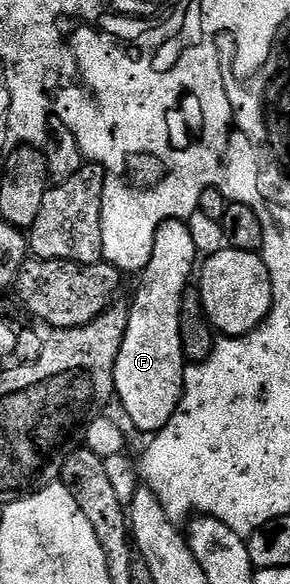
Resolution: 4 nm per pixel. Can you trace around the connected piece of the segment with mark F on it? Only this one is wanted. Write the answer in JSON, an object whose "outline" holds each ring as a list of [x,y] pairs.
{"outline":[[[166,219],[155,234],[149,265],[138,276],[139,288],[127,312],[125,341],[115,362],[114,398],[117,403],[119,399],[128,421],[147,437],[169,425],[183,396],[183,295],[196,271],[197,252],[186,222]]]}

